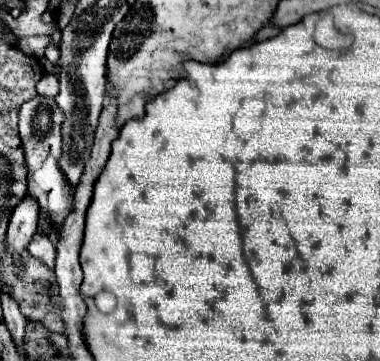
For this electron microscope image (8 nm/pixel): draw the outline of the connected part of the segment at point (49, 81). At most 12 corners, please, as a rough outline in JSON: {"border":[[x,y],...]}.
{"border":[[43,75],[37,83],[41,97],[55,97],[59,93],[57,75]]}

